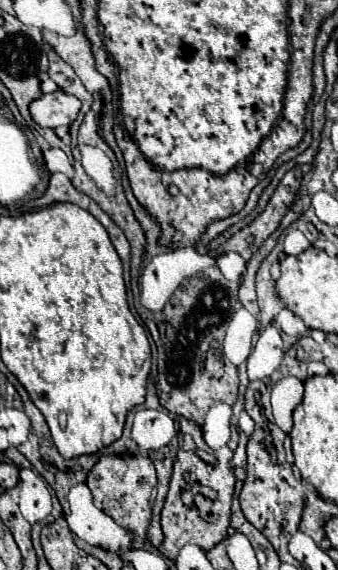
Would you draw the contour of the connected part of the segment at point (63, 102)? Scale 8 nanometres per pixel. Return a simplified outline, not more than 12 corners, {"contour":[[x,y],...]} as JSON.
{"contour":[[65,92],[43,94],[29,104],[43,128],[69,126],[81,102]]}

